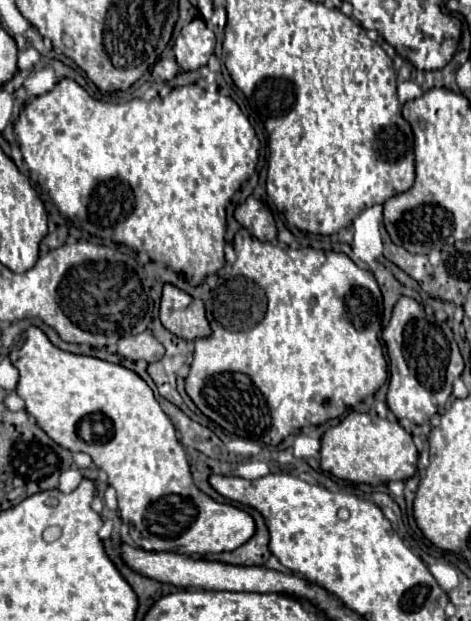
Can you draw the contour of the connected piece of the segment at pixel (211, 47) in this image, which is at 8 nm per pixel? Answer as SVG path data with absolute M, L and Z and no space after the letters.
M193 19L185 25L173 45L177 63L185 71L195 71L207 65L207 59L215 51L215 35L201 19Z

